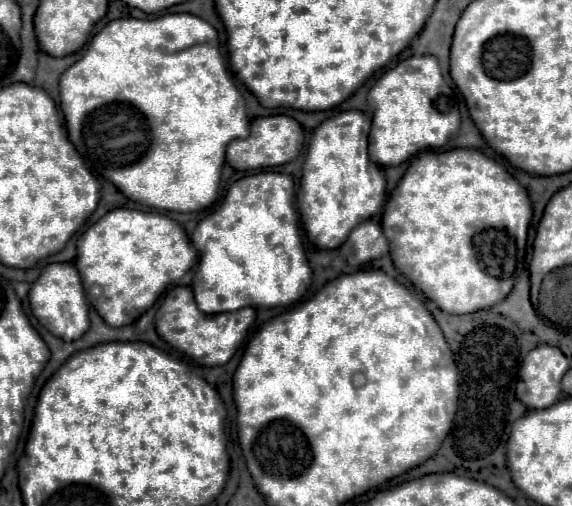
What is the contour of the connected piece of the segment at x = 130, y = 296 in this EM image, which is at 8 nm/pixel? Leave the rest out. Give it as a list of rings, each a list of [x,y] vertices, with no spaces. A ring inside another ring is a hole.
[[[114,208],[78,238],[76,268],[88,302],[108,326],[136,322],[164,293],[164,288],[182,278],[197,259],[196,248],[184,228],[160,214],[134,208]]]

